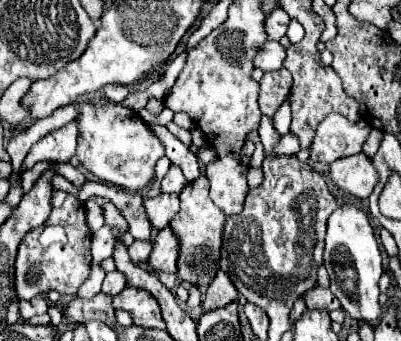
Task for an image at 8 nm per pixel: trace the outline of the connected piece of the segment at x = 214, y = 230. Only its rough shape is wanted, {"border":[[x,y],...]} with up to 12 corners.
{"border":[[199,176],[171,220],[185,284],[203,290],[219,270],[225,214]]}

